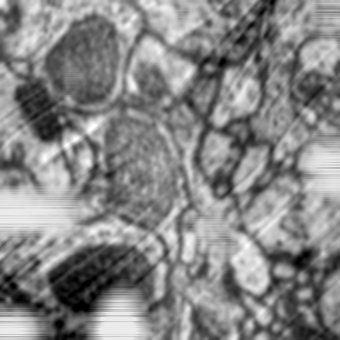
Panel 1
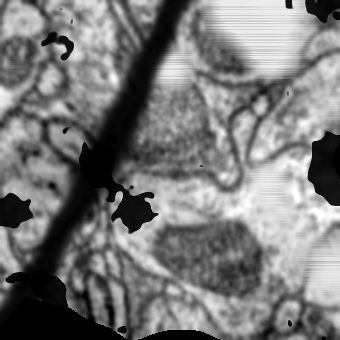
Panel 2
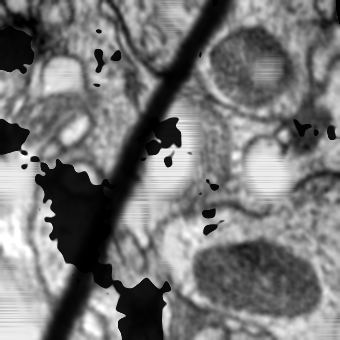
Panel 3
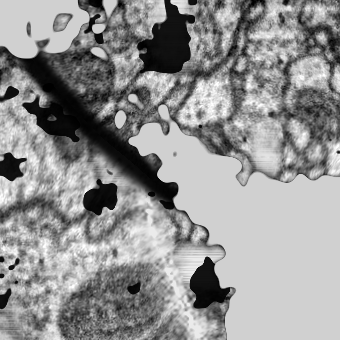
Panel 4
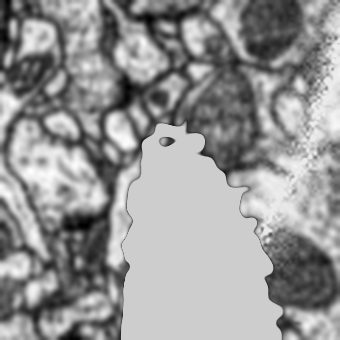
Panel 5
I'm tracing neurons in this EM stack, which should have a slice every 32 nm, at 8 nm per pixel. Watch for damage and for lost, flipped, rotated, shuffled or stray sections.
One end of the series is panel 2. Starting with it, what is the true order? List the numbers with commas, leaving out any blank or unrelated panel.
2, 5, 3, 4, 1

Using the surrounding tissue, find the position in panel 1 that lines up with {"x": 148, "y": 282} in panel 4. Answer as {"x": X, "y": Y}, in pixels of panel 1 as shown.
{"x": 133, "y": 266}

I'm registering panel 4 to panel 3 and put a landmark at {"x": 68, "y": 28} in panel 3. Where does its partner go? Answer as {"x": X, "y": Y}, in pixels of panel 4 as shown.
{"x": 305, "y": 29}

